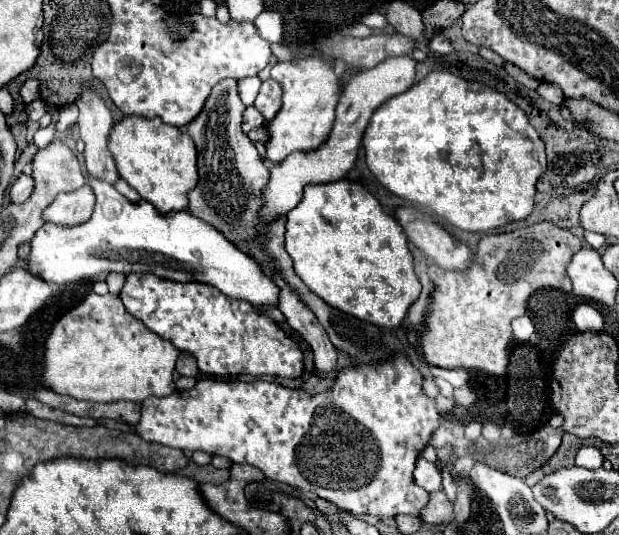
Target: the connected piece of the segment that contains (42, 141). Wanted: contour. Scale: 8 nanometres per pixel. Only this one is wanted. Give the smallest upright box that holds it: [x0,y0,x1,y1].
[33,120,57,148]

